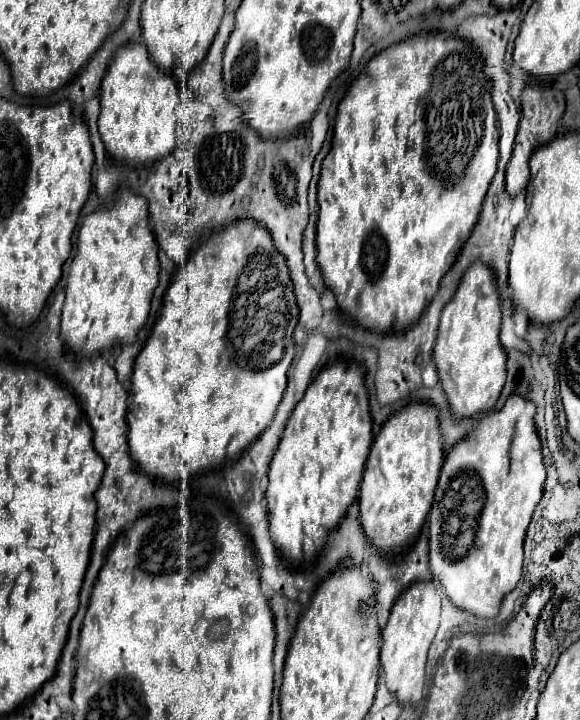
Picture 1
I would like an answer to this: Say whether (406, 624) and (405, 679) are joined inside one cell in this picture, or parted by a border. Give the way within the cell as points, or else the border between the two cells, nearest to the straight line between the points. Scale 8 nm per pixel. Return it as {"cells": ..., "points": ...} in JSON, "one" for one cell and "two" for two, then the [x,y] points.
{"cells":"one","points":[[402,651]]}

